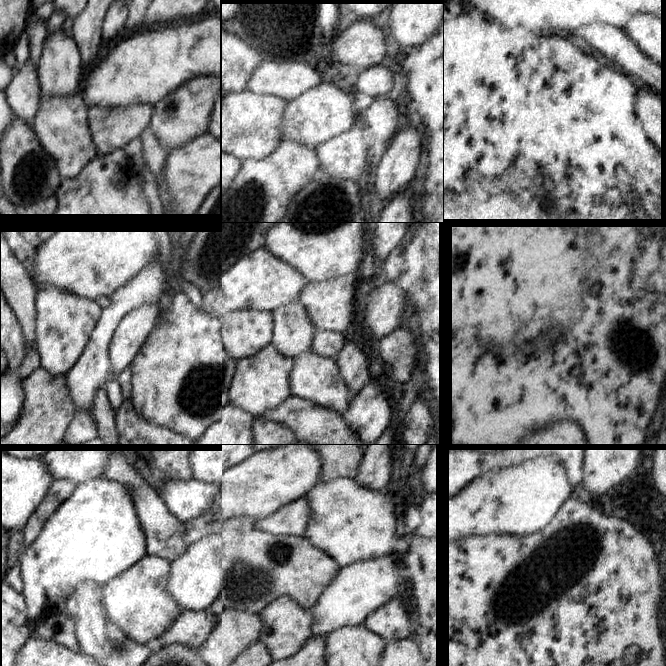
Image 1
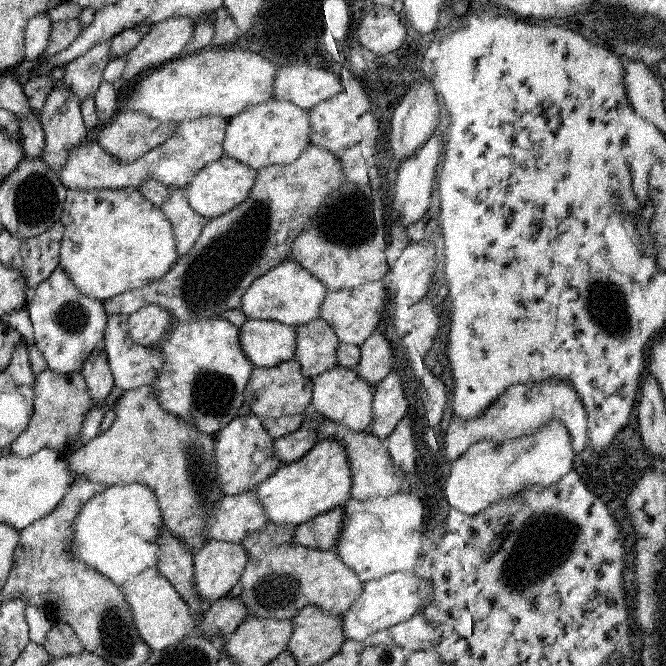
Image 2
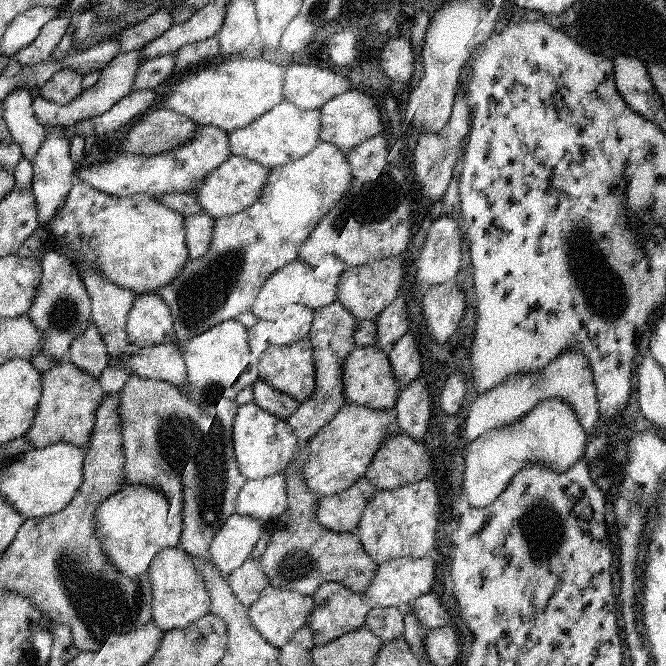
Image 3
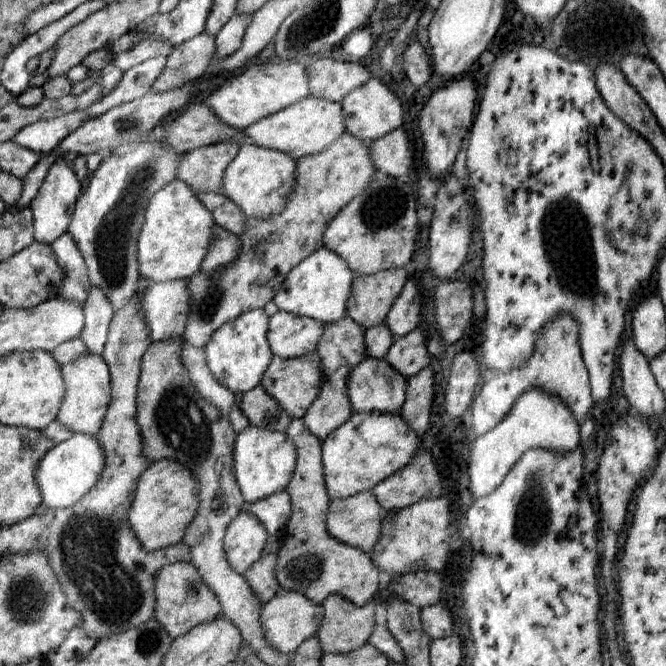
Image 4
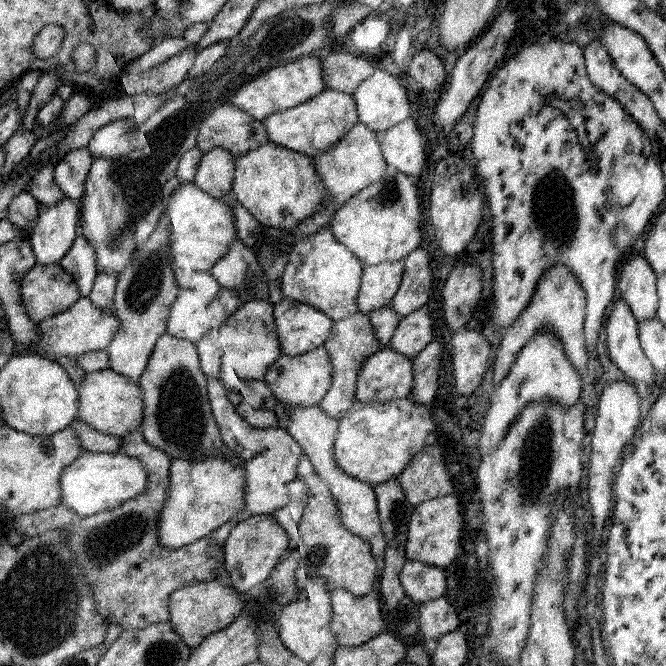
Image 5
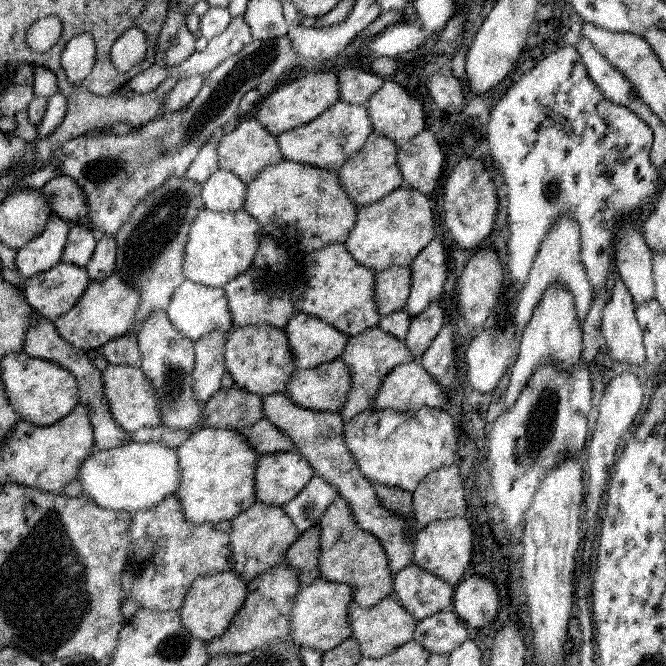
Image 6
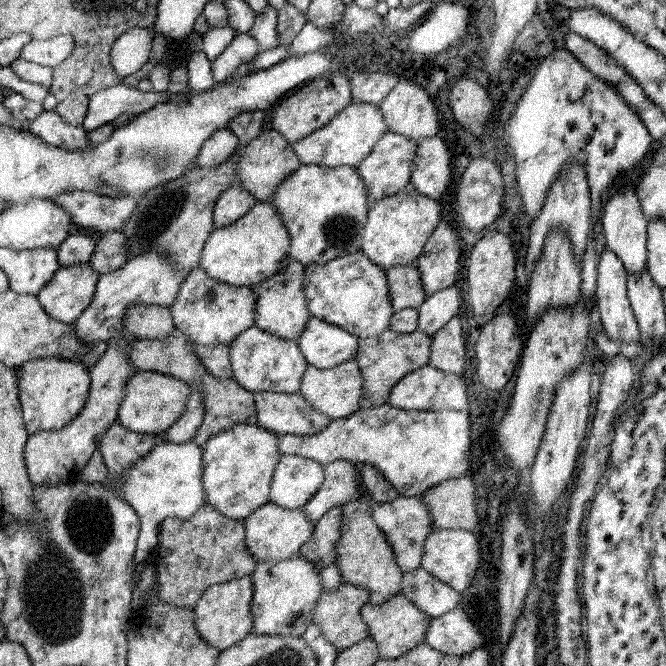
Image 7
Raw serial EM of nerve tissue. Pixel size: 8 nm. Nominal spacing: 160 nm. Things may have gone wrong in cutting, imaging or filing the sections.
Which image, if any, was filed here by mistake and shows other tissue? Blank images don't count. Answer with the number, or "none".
none

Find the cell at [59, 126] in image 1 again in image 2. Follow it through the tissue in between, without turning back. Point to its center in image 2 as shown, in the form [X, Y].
[196, 144]

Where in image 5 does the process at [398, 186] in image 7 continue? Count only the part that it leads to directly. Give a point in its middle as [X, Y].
[358, 162]

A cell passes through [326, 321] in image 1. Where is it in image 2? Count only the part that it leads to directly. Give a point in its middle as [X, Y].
[353, 313]

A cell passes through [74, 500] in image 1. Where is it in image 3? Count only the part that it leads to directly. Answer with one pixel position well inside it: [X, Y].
[135, 526]

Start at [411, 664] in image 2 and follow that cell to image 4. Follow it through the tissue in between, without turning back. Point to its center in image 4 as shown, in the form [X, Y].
[446, 654]

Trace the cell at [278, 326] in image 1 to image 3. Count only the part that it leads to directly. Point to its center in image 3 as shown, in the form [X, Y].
[333, 337]

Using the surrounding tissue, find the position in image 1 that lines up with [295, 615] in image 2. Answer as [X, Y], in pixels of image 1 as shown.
[284, 603]

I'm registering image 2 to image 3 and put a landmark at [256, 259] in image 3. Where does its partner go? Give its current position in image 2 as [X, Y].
[264, 261]

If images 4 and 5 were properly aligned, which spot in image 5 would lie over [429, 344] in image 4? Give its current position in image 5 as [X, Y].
[426, 334]

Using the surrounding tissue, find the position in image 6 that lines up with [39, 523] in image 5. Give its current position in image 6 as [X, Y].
[36, 513]

